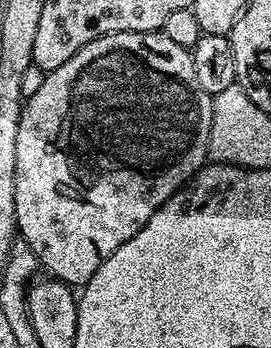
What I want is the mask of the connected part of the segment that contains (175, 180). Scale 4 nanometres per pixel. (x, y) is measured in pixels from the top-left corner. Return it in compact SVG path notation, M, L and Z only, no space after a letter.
M162 30L158 31L122 31L112 35L102 35L89 45L81 48L76 55L69 57L65 65L46 72L42 76L39 88L26 96L21 125L17 125L17 232L30 251L39 258L39 266L48 276L68 285L82 285L101 269L101 265L125 241L133 238L153 217L153 213L173 197L208 162L207 146L211 128L212 96L201 89L197 73L193 70L193 57L190 50L169 41Z

